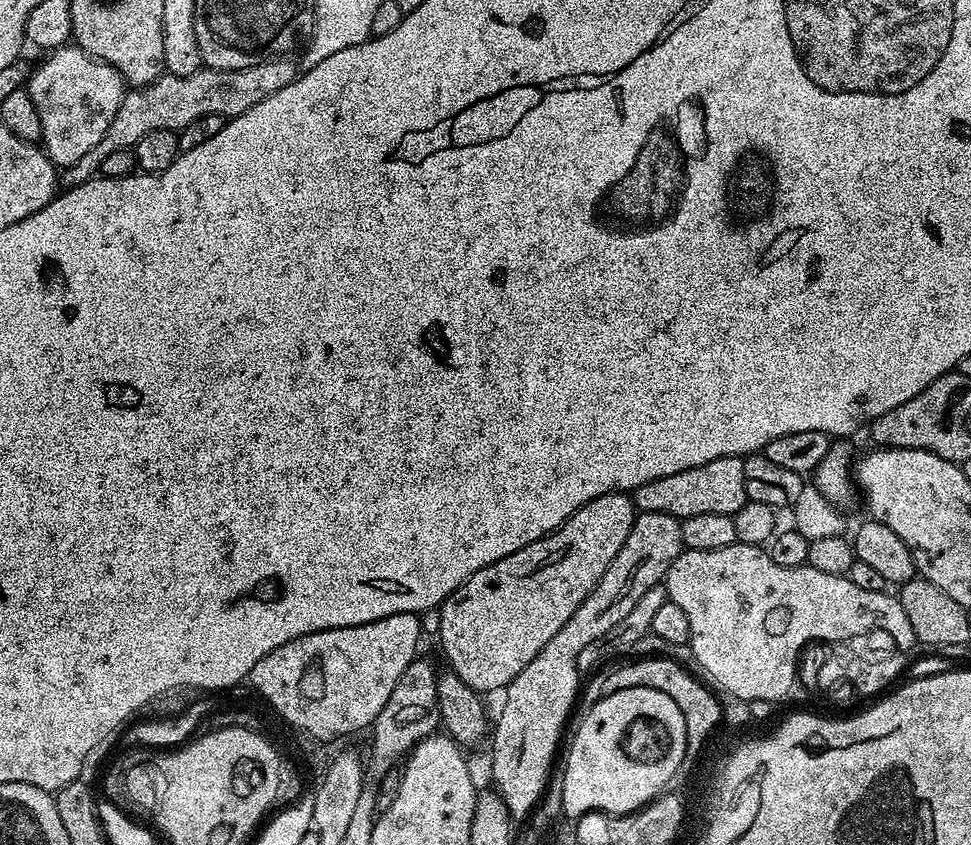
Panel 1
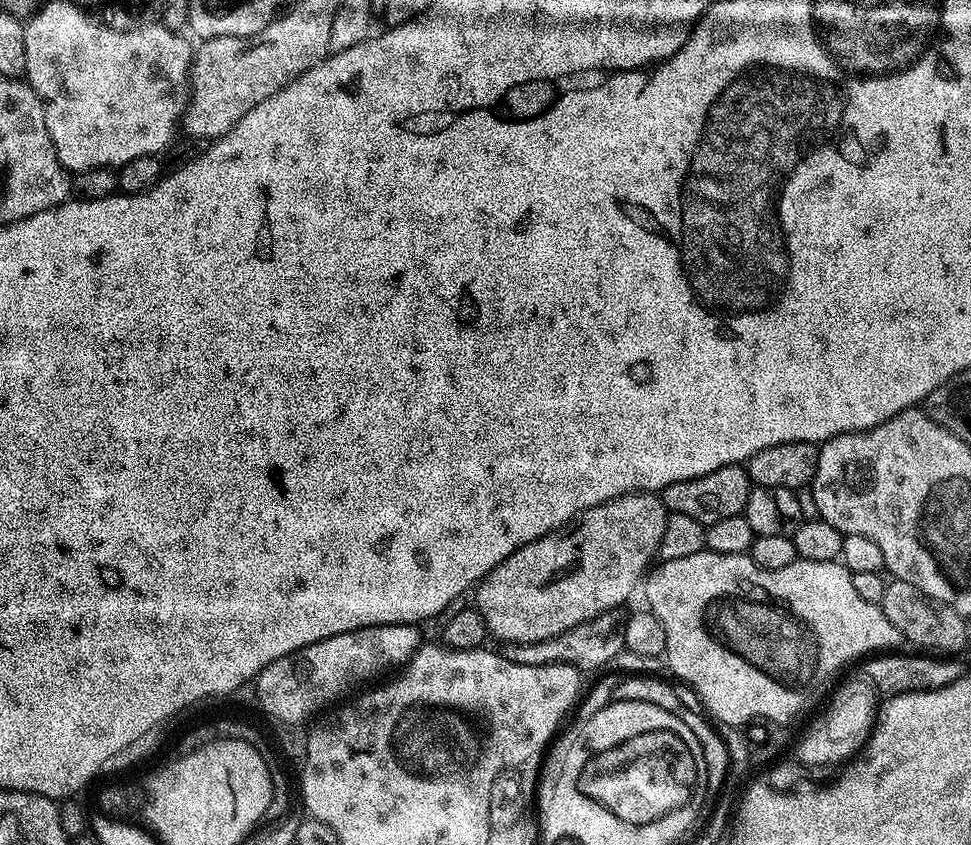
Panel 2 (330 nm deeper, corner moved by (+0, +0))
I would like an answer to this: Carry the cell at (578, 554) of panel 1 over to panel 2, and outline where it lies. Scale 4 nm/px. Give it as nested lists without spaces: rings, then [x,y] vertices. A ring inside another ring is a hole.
[[[629,492],[627,496],[582,510],[558,530],[514,550],[510,558],[494,566],[494,570],[487,572],[474,588],[474,604],[480,609],[489,633],[497,636],[497,641],[510,644],[540,642],[554,638],[598,614],[624,606],[635,592],[637,595],[650,565],[657,559],[668,513],[659,495]]]

